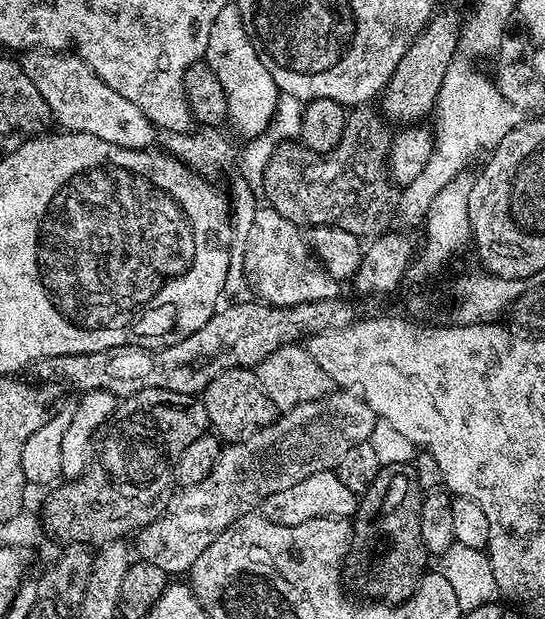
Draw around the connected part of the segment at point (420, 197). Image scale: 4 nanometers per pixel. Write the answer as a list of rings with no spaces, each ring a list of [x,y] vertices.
[[[460,44],[455,47],[434,105],[431,156],[414,182],[400,190],[395,203],[398,220],[407,225],[420,226],[443,187],[460,176],[481,153],[492,151],[523,120],[523,113],[505,99],[489,75],[476,70],[477,65],[471,51],[463,51]]]

